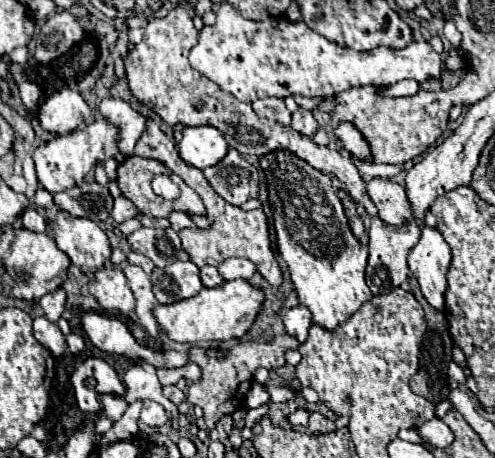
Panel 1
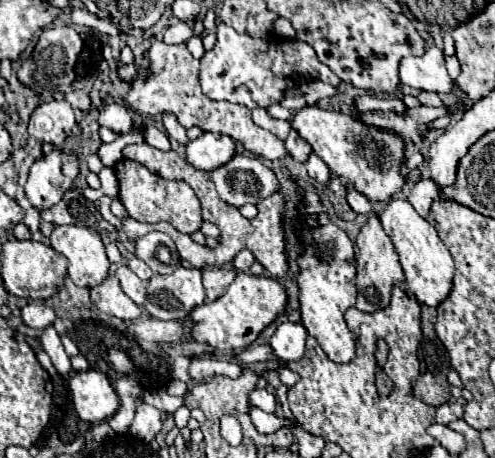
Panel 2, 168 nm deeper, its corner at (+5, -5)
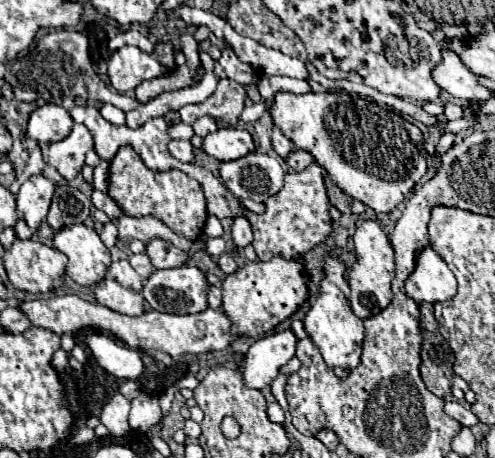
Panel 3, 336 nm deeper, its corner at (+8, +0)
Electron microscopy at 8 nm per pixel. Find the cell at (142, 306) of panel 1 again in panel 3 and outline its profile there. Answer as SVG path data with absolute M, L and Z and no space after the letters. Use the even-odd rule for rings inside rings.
M114 261L108 271L110 271L110 277L114 277L122 287L142 291L142 277L132 269L128 261Z

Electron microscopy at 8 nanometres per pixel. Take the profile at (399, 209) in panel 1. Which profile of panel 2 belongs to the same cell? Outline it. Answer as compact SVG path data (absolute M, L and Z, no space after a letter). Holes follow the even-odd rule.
M401 198L387 202L379 214L379 220L381 220L385 232L389 234L389 238L395 242L395 248L399 252L401 266L405 272L407 288L415 294L419 304L439 306L451 290L455 266L453 266L453 258L451 258L447 246L441 242L439 234L437 234L437 230L427 220L423 220L407 200L401 200Z

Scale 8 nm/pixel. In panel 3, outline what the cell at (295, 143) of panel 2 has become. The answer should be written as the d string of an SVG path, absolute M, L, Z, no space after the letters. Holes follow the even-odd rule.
M294 149L292 151L292 155L288 157L288 165L296 171L296 173L300 173L300 171L304 171L310 163L312 163L314 159L312 159L312 155L308 153L308 151L302 151L302 149Z

